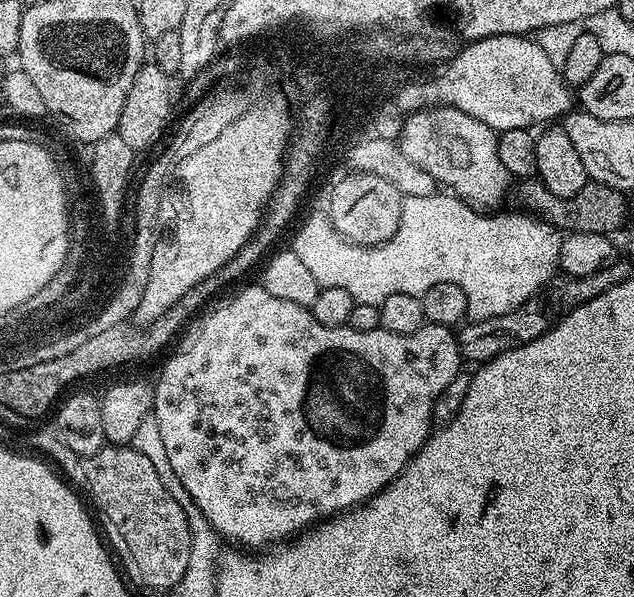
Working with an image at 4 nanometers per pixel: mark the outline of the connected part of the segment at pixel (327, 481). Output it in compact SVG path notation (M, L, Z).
M256 287L243 289L238 296L231 297L214 312L206 311L200 319L190 323L176 341L178 344L173 357L162 366L157 384L152 385L151 414L159 422L159 435L163 438L163 447L167 449L167 459L171 462L175 478L183 482L193 504L203 514L205 521L217 531L218 537L222 541L230 540L233 543L230 545L240 546L245 550L265 550L288 541L331 516L340 516L342 512L364 504L384 490L429 439L429 419L434 419L437 399L445 395L447 386L451 386L451 382L462 371L461 364L463 365L457 337L448 324L426 322L422 328L415 330L415 334L402 336L391 334L382 327L375 330L355 330L348 326L328 328L313 317L310 309L295 302L283 302L283 298L267 294L265 287Z

